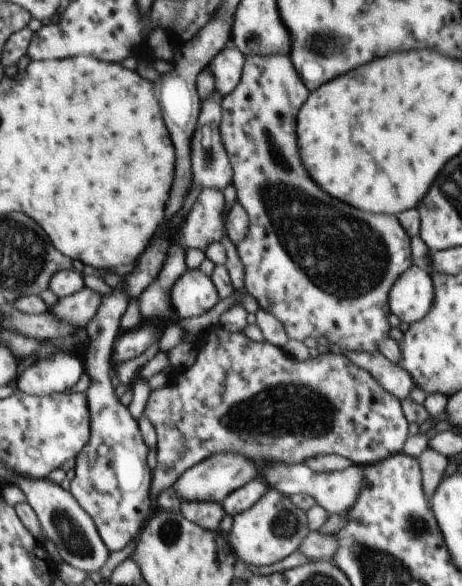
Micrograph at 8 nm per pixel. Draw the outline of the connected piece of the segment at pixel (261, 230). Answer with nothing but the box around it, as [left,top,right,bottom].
[222,53,412,351]

